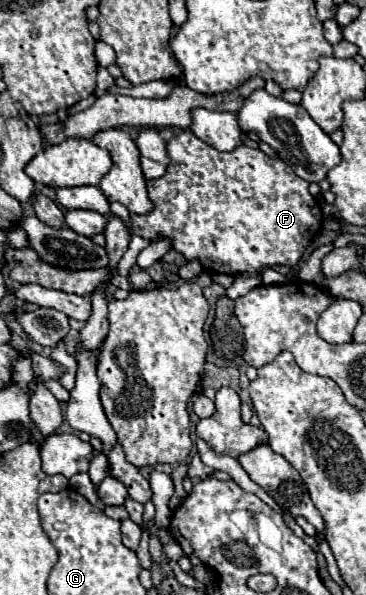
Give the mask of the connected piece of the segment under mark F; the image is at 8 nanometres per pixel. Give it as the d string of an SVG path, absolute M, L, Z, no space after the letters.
M182 130L178 136L174 136L168 142L168 154L170 154L170 164L168 164L166 174L158 180L148 180L148 196L154 202L154 210L144 214L144 216L132 216L132 232L136 236L146 238L146 240L154 240L158 236L170 238L174 242L172 244L174 250L184 254L186 260L200 260L206 272L212 272L212 274L254 274L254 272L264 270L268 266L296 266L300 262L302 254L306 252L306 246L310 244L310 240L322 230L324 216L322 216L318 200L308 192L308 182L298 178L294 174L294 170L286 162L282 162L280 158L276 158L276 160L268 158L262 150L250 148L244 144L232 152L218 152L216 148L212 148L210 144L200 140L192 130Z

